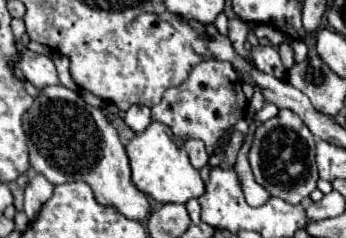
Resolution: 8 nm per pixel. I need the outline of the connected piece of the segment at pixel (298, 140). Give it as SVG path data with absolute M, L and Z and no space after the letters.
M281 109L277 117L265 121L255 129L249 163L255 181L267 189L271 197L279 197L291 205L299 205L317 189L317 163L315 163L315 137L309 127L289 109Z

